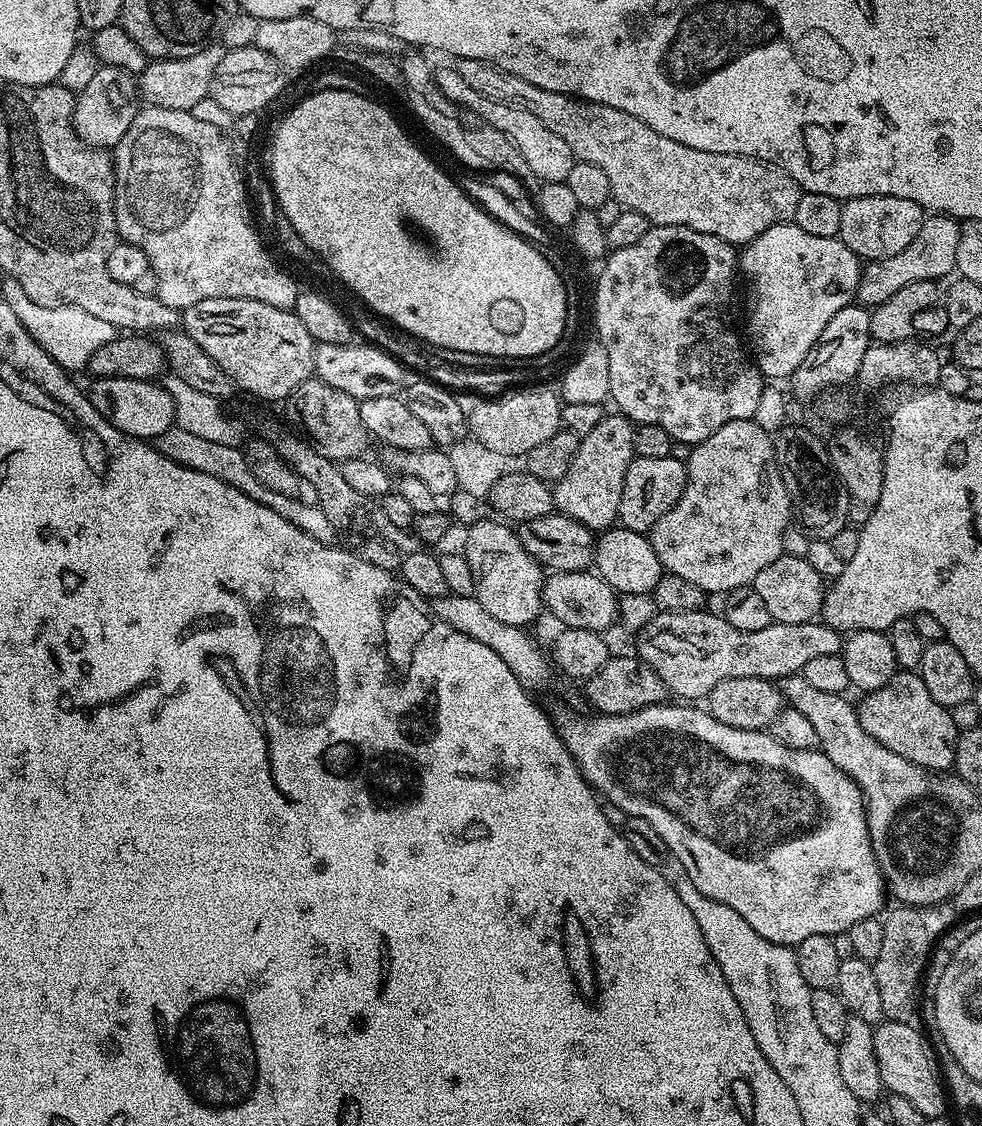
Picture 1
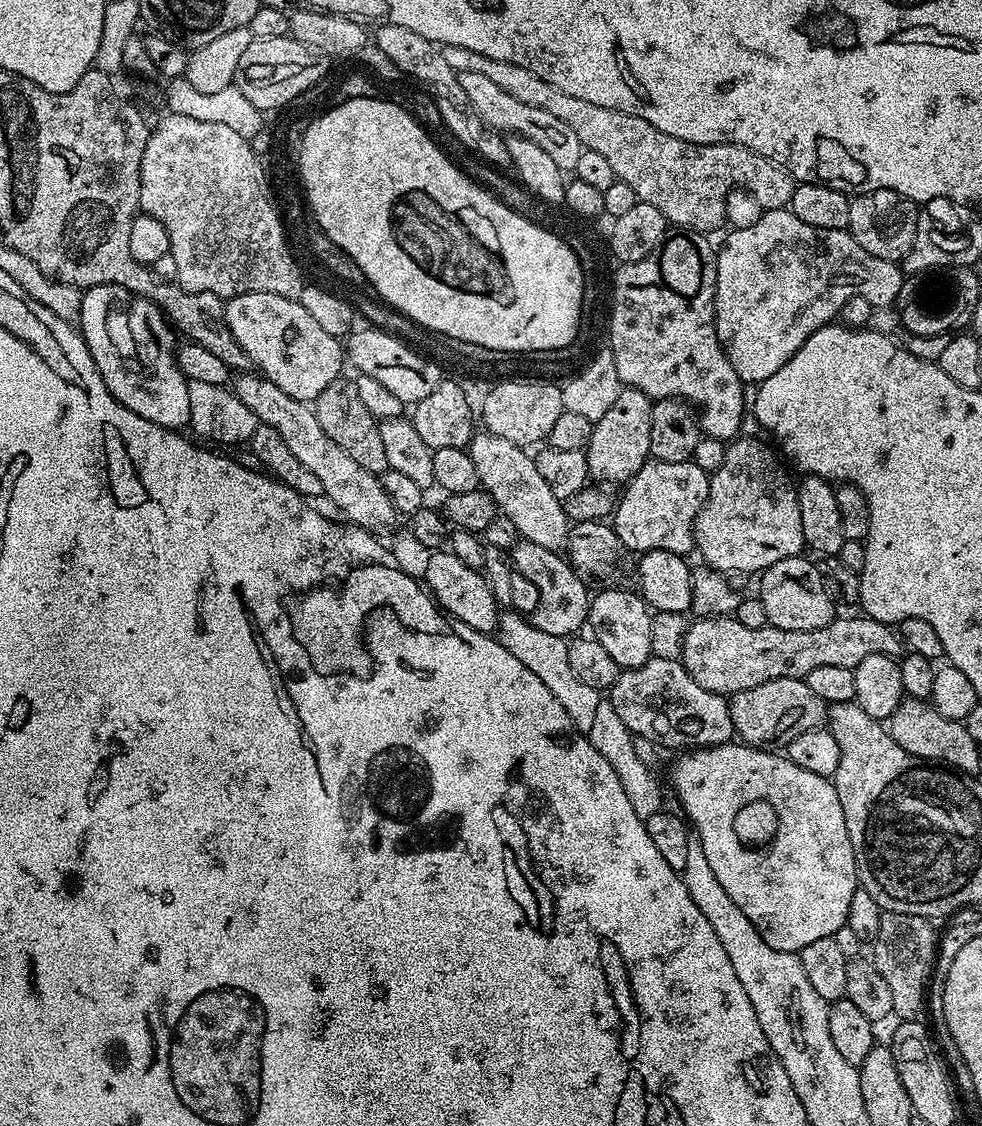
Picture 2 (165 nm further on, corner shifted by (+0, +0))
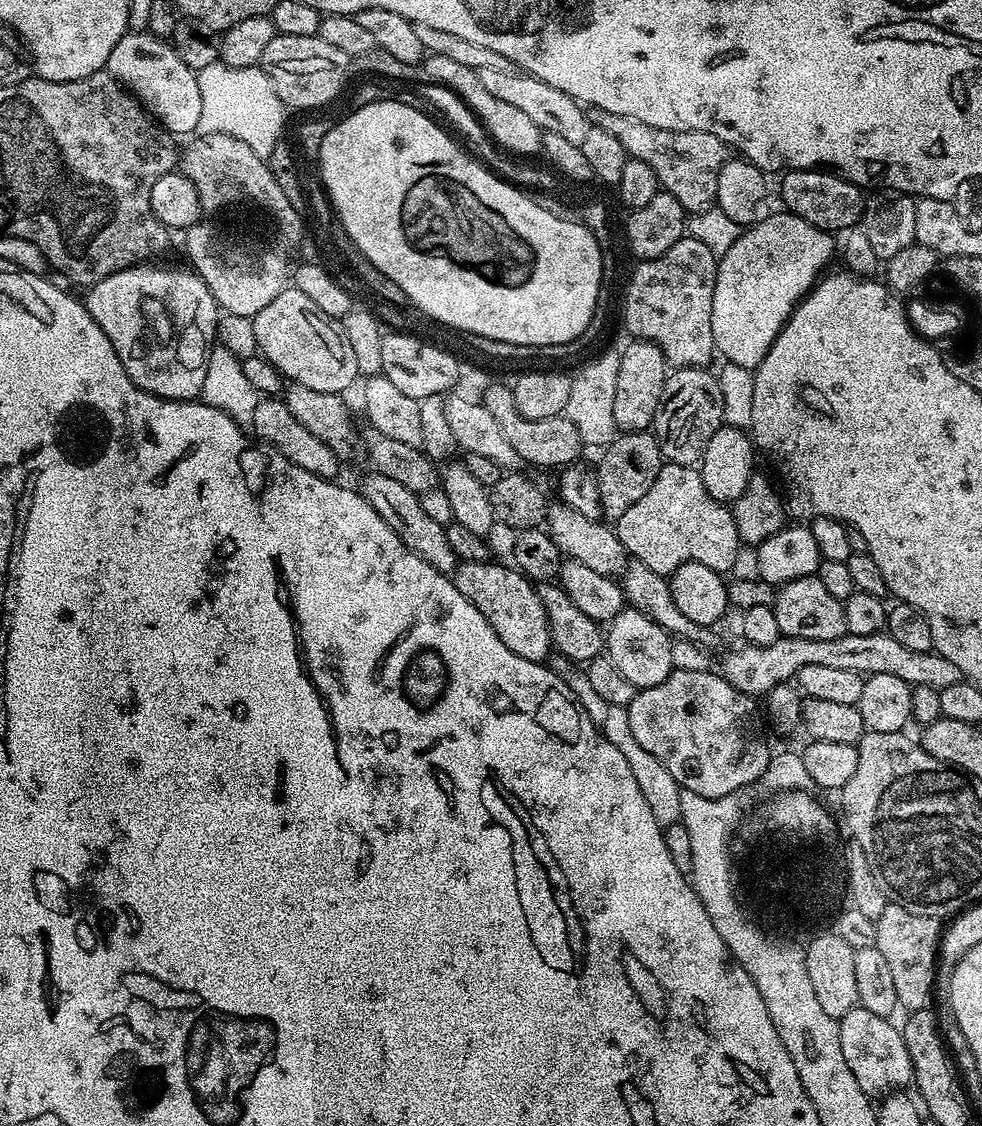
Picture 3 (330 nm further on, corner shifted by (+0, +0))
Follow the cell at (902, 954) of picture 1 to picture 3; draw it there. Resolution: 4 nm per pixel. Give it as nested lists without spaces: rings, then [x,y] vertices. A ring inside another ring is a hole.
[[[891,902],[882,910],[882,918],[876,920],[878,942],[876,948],[882,950],[894,977],[894,987],[898,989],[898,1005],[908,1012],[932,1008],[936,986],[936,970],[942,924],[937,917],[914,914],[902,906]]]

